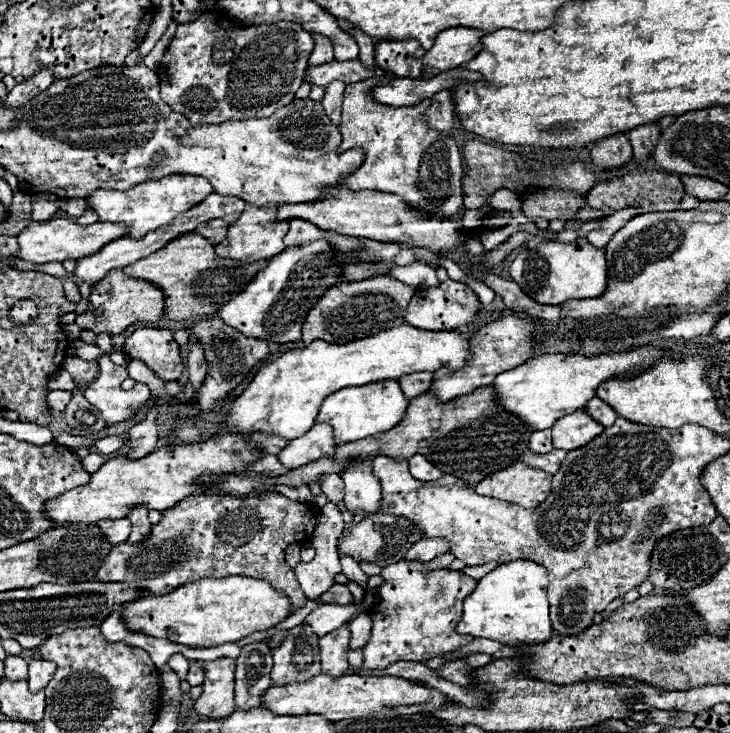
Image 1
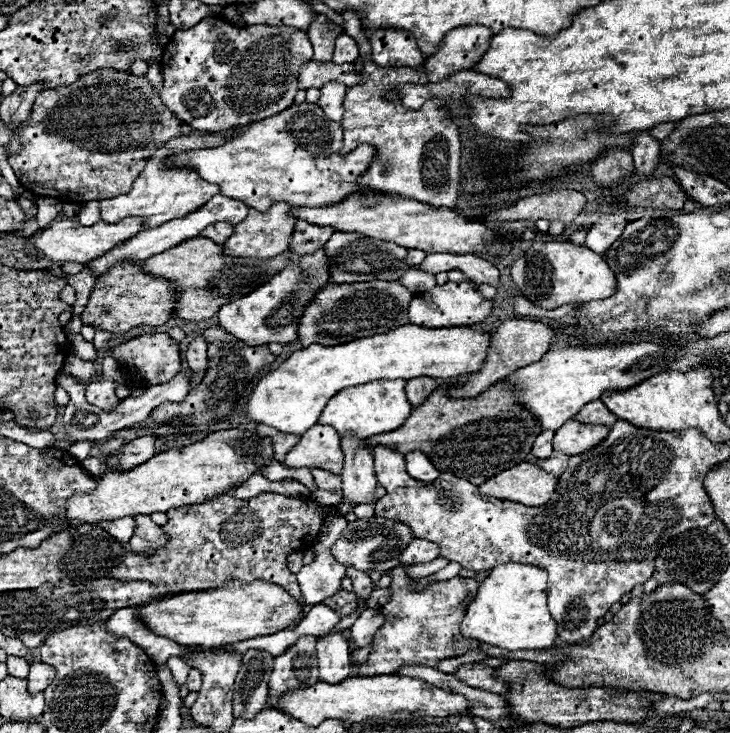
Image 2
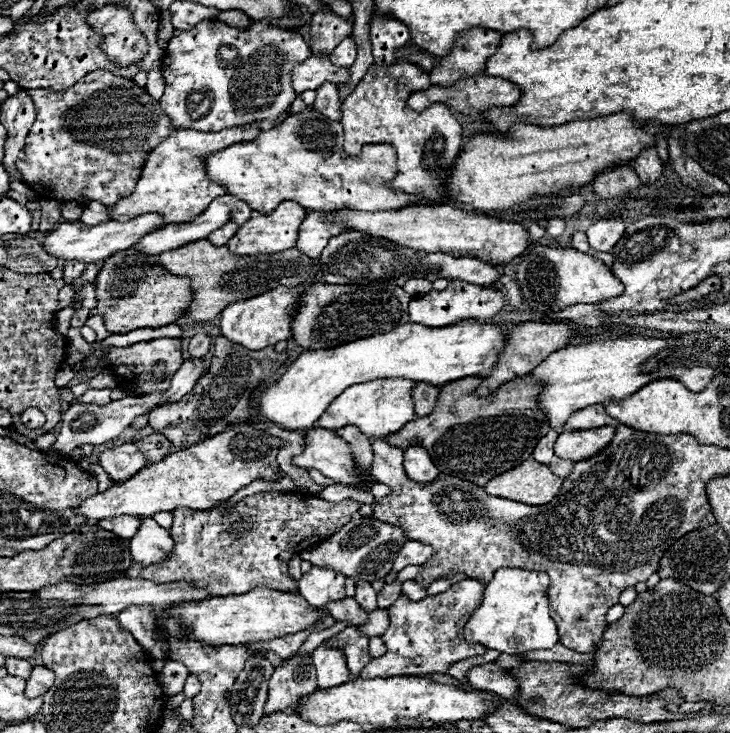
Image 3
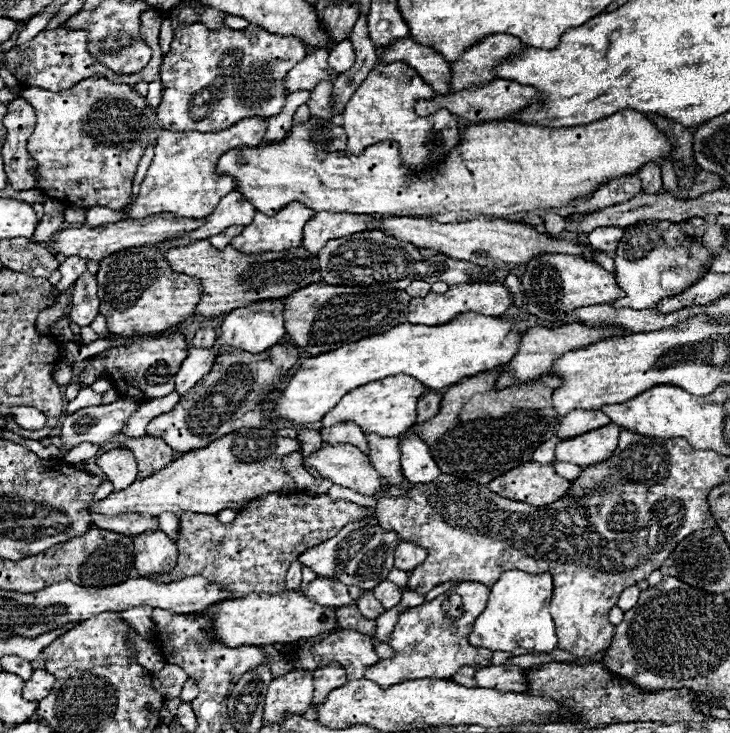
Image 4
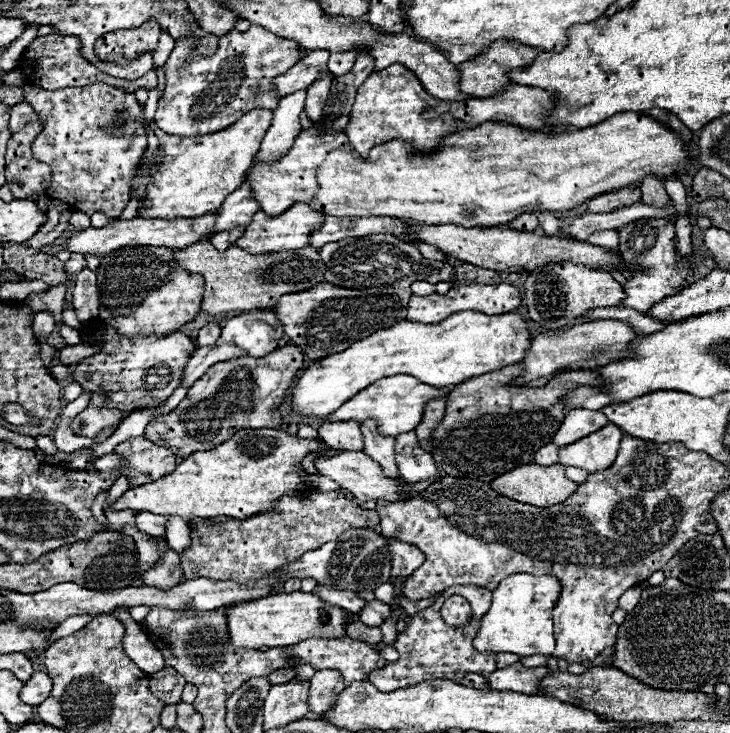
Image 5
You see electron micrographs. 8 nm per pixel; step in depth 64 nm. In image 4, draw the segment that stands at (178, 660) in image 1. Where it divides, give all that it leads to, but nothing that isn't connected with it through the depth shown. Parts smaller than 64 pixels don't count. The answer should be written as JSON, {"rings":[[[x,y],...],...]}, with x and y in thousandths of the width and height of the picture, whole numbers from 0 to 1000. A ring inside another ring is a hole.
{"rings":[[[227,906],[219,917],[211,920],[211,939],[219,941],[227,955],[236,955],[236,952],[247,950],[247,941],[255,928],[258,928],[258,922],[247,909]]]}

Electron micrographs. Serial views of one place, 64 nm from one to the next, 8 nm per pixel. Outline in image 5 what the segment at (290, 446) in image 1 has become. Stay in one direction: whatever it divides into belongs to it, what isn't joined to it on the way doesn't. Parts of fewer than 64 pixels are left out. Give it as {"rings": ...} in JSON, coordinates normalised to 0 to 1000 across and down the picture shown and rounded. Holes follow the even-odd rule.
{"rings":[[[463,614],[458,622],[436,622],[430,628],[430,636],[436,641],[436,647],[441,649],[449,649],[452,655],[463,658],[471,668],[482,671],[488,679],[493,682],[534,682],[534,685],[542,685],[542,682],[556,682],[559,677],[548,674],[548,660],[553,658],[551,652],[529,652],[521,641],[521,636],[504,625],[496,614]]]}

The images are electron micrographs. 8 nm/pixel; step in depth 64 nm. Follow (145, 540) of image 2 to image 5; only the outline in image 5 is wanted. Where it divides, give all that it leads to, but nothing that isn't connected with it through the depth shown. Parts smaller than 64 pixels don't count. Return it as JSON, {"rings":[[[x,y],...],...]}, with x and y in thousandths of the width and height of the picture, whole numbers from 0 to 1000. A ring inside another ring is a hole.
{"rings":[[[227,745],[225,756],[214,769],[208,769],[203,778],[195,780],[195,794],[216,802],[236,802],[247,797],[249,789],[249,775],[247,775],[247,761],[244,756]]]}

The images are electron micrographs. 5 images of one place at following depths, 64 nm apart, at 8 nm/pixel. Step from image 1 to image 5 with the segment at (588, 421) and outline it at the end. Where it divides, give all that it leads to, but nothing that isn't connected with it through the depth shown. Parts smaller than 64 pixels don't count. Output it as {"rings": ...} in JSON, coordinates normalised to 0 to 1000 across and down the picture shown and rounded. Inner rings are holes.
{"rings":[[[830,578],[827,584],[778,606],[764,614],[764,625],[770,636],[800,638],[803,644],[819,644],[838,636],[847,608],[852,600],[852,587],[841,578]]]}

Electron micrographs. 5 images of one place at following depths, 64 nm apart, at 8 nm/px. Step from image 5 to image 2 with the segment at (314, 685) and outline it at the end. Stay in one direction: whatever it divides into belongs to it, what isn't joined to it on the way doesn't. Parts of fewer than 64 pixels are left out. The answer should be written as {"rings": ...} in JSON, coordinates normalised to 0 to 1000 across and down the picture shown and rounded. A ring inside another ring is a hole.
{"rings":[[[458,862],[438,870],[433,879],[433,895],[436,895],[438,928],[460,933],[479,922],[482,917],[479,879],[468,862]]]}

